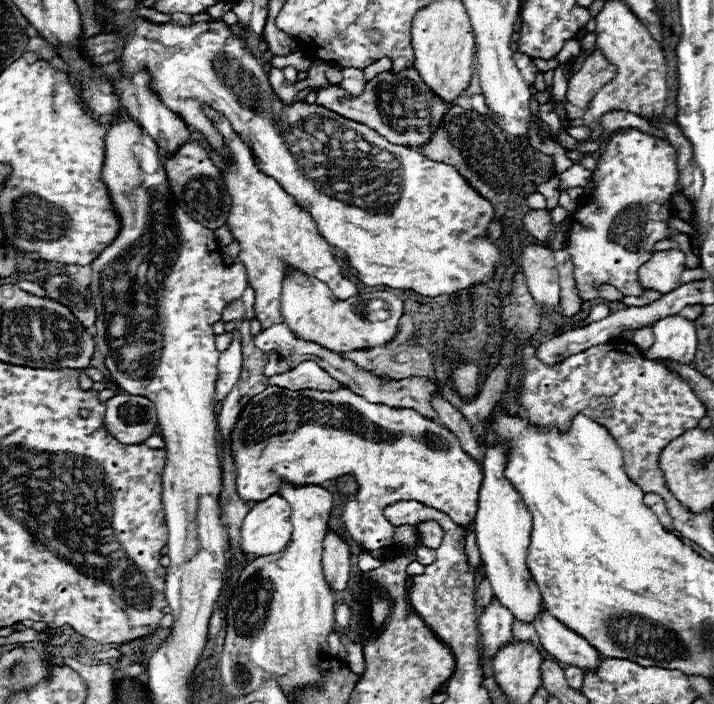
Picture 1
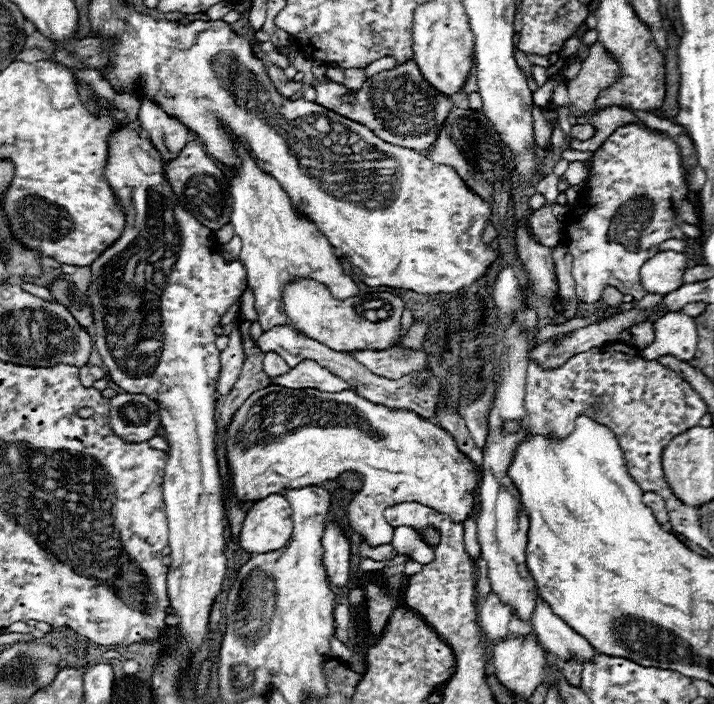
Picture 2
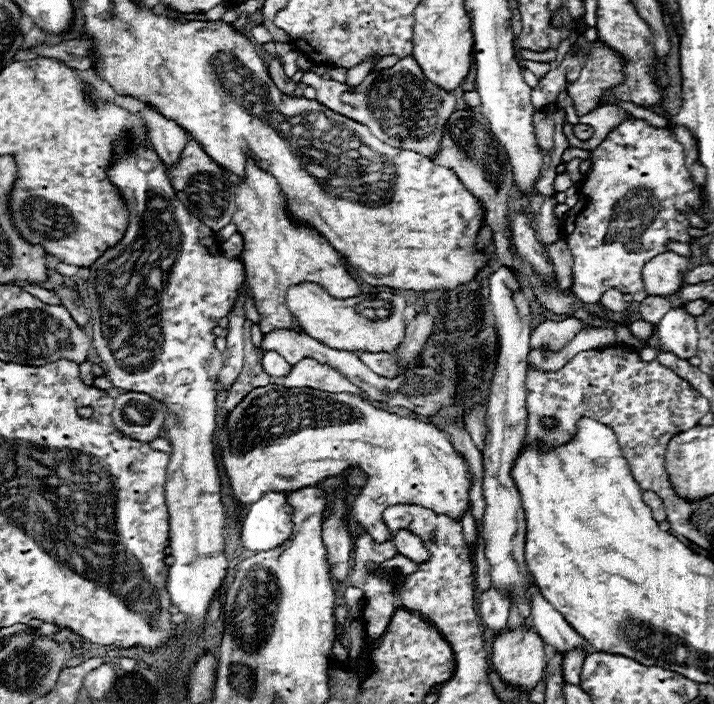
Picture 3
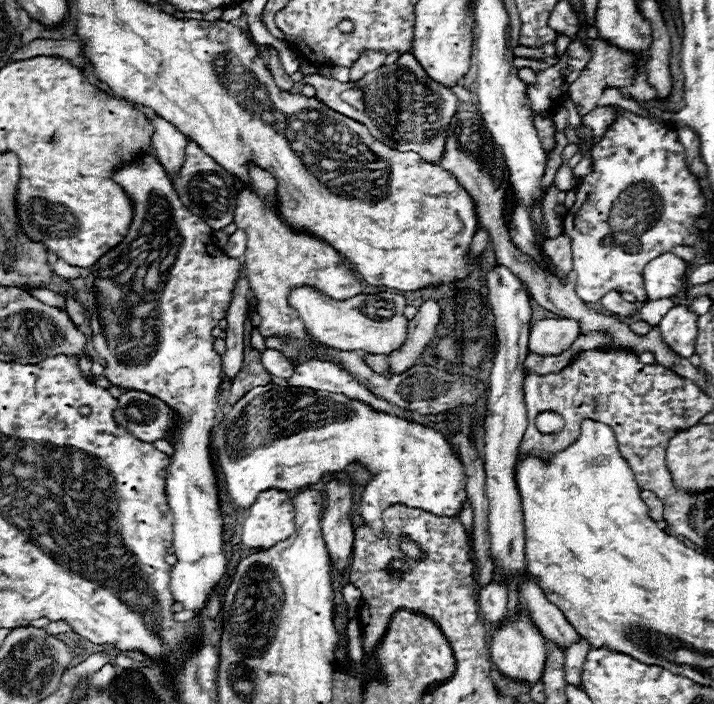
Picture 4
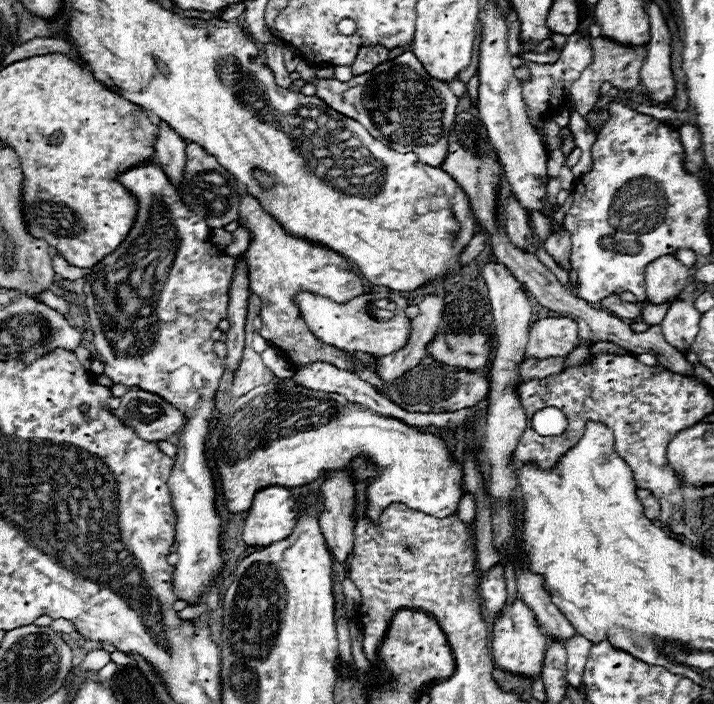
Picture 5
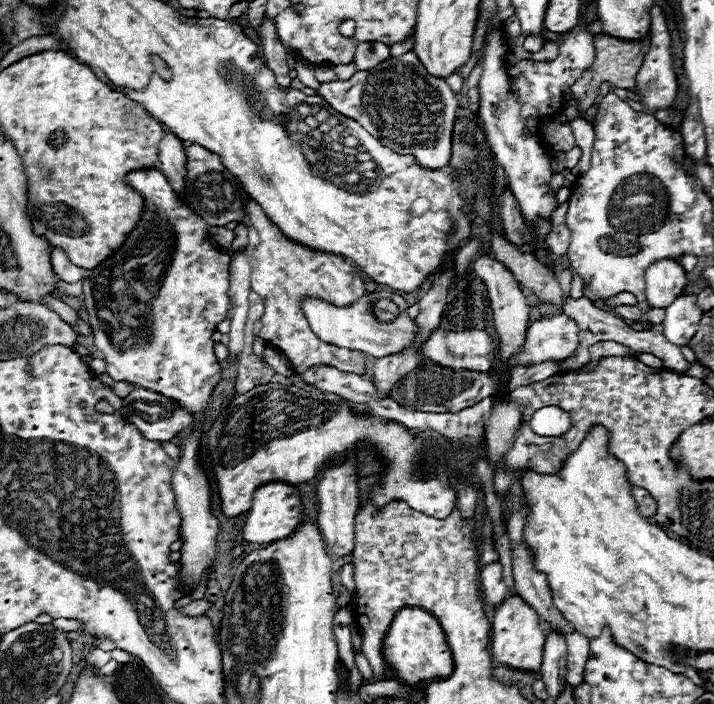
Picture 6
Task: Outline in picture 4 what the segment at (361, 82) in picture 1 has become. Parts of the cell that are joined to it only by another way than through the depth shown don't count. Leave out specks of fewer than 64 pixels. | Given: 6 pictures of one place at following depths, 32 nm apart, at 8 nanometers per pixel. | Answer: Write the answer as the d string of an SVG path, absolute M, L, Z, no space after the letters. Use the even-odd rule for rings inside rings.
M366 52L352 68L350 68L350 82L358 82L360 78L364 78L368 72L376 70L382 62L384 62L386 54L382 52Z

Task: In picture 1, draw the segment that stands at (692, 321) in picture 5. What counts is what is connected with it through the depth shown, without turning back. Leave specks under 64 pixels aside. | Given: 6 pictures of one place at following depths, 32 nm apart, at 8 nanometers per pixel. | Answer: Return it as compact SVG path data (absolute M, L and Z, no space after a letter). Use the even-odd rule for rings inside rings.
M668 316L654 324L656 358L668 358L678 364L690 364L696 354L698 336L694 322L682 316Z

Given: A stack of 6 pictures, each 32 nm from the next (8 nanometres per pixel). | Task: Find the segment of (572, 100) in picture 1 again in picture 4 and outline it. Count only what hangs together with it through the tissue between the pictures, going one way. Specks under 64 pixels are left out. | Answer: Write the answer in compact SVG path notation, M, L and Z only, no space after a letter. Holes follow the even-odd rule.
M590 40L590 52L592 52L590 62L582 70L580 78L574 80L570 84L570 88L568 88L568 90L574 90L572 100L574 100L576 110L578 110L580 116L584 116L584 114L588 114L590 110L596 108L596 104L598 104L598 100L600 100L600 96L602 96L602 92L606 88L620 88L620 86L632 84L632 70L630 68L634 64L634 58L630 54L626 54L626 52L610 46L604 40Z

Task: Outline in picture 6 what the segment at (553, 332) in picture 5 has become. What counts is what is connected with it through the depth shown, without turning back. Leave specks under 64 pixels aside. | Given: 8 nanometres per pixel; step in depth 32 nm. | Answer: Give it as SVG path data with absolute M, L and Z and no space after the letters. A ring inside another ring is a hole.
M560 313L560 316L542 318L528 326L526 344L512 364L524 366L540 364L544 360L566 360L578 346L580 340L576 320Z

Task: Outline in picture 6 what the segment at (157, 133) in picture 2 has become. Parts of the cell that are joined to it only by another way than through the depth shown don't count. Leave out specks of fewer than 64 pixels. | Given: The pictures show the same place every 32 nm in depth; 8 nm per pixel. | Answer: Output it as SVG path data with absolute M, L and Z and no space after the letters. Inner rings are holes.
M164 130L164 138L158 144L158 166L164 172L166 180L182 198L184 180L186 180L186 154L182 140L174 132Z

